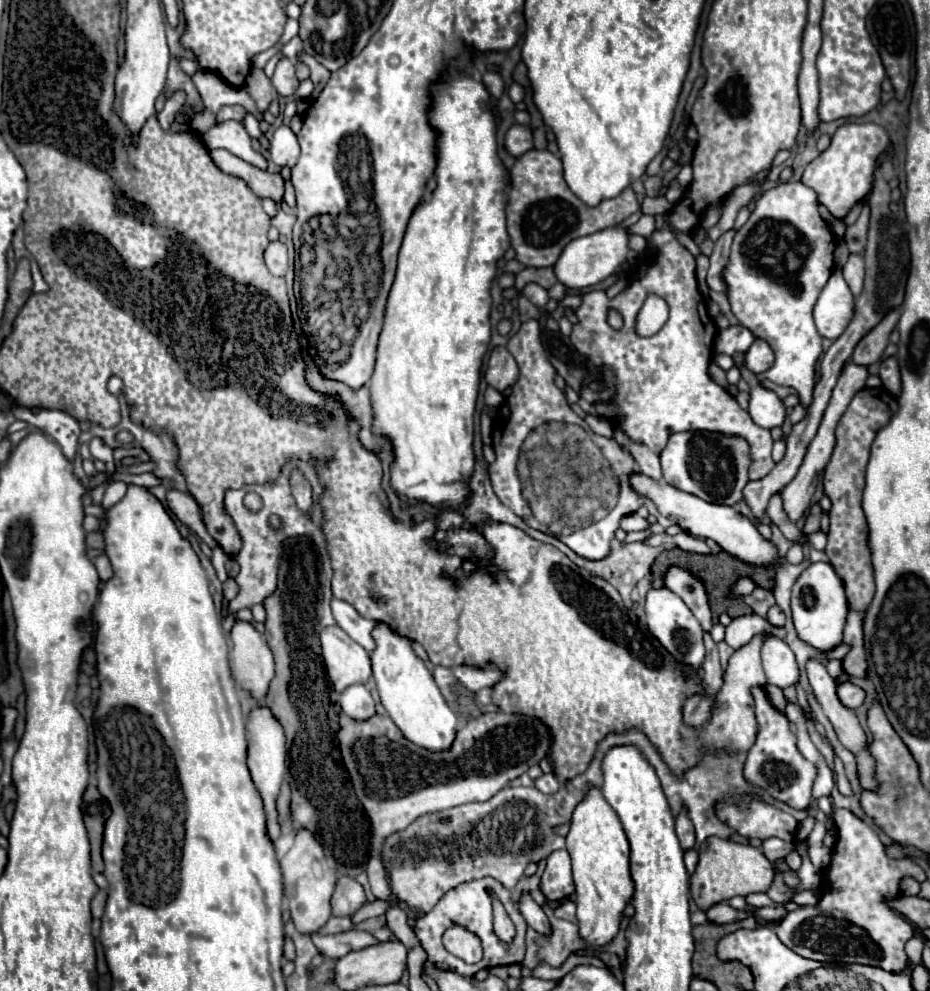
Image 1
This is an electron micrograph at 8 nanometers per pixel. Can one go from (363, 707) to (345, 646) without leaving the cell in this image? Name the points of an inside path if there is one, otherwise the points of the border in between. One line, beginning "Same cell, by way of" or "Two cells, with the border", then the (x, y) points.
Two cells, with the border (337, 696), (339, 696), (344, 691), (344, 688), (352, 686), (352, 684), (368, 685)

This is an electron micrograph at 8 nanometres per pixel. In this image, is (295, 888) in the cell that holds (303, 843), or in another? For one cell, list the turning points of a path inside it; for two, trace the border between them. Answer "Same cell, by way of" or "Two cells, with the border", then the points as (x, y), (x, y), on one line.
Same cell, by way of (292, 886)

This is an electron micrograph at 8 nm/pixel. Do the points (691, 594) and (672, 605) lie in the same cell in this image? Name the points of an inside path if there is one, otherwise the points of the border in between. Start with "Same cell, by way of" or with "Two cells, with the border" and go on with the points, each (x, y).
Two cells, with the border (665, 587), (668, 587), (675, 595), (680, 596), (684, 604), (692, 611), (700, 626), (705, 630), (705, 633)

